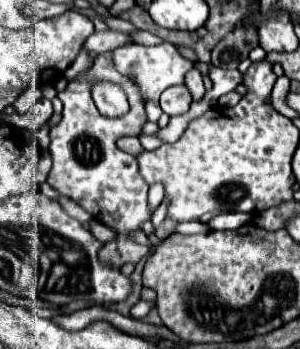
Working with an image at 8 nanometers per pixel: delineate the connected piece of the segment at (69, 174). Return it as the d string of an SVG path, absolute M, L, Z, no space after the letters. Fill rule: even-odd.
M103 52L95 58L89 74L83 74L75 82L69 82L67 88L57 94L57 98L63 102L63 118L49 132L49 152L53 158L53 168L49 172L47 182L57 188L61 196L67 196L69 200L77 202L95 220L115 230L115 240L105 242L103 250L99 250L103 262L111 262L111 266L115 268L121 268L127 262L137 264L143 256L147 256L149 248L137 244L131 234L135 230L141 230L143 222L151 220L151 210L147 204L149 186L139 174L137 160L131 154L121 152L115 142L123 136L139 136L143 124L147 122L139 86L135 86L131 78L123 78L115 70L115 64L111 62L111 52ZM95 80L109 80L113 84L119 84L127 94L129 112L119 118L107 118L99 114L97 106L91 100L91 84Z

